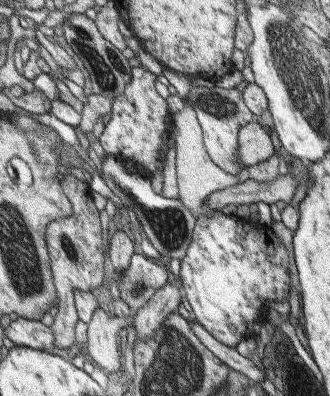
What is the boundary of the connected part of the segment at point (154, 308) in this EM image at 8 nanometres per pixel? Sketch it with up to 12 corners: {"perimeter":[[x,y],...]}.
{"perimeter":[[173,276],[136,310],[132,324],[139,340],[152,338],[182,296]]}

